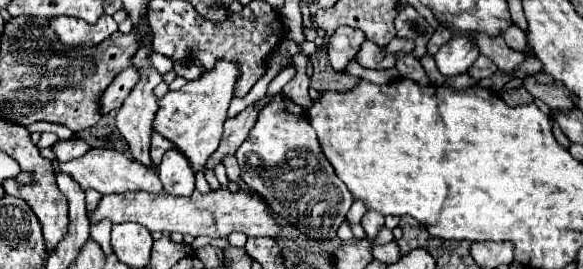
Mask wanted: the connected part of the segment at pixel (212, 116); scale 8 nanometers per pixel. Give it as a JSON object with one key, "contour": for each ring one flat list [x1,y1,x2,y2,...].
{"contour":[[219,60,217,66,209,72,205,72,199,80,187,82,177,92,167,92,159,100,159,110,155,114,153,130,161,136,165,136,169,142,175,144,175,148,185,154,189,166,199,172,207,164,207,158,217,150,221,134,223,134,223,122,227,120,227,108,233,98,235,78,239,76,239,70,235,62,223,62]]}

